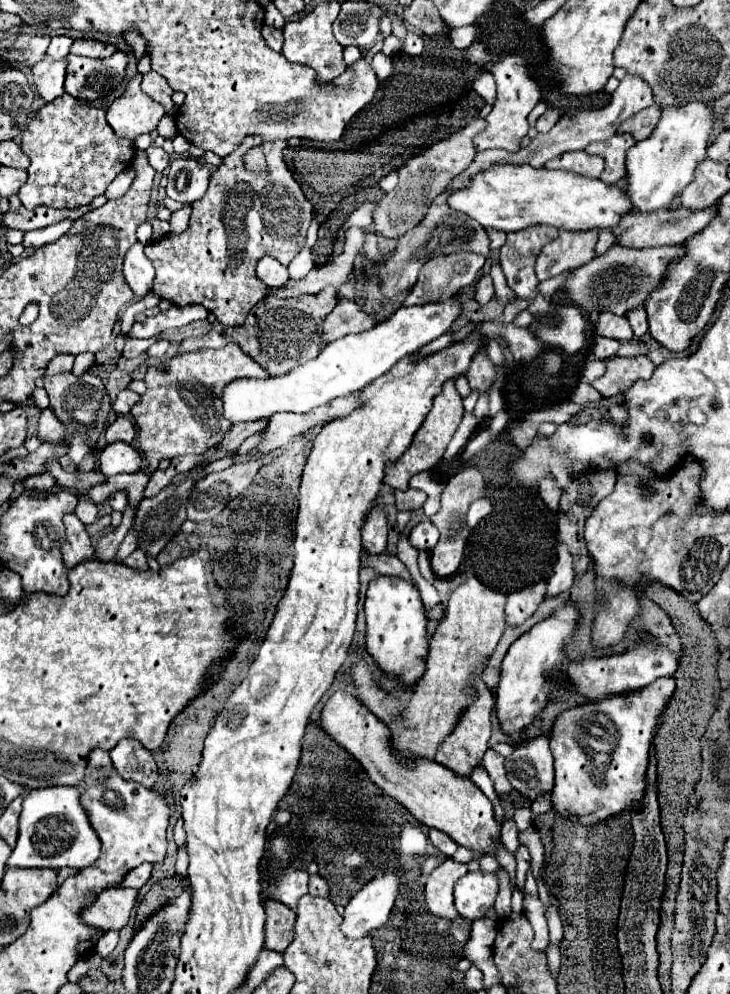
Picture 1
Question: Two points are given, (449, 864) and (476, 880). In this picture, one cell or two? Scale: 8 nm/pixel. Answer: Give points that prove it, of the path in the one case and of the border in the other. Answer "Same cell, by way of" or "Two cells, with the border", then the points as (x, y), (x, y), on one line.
Two cells, with the border (459, 916), (458, 910), (454, 905), (453, 890), (456, 881), (460, 880), (464, 875), (467, 875), (469, 872)

